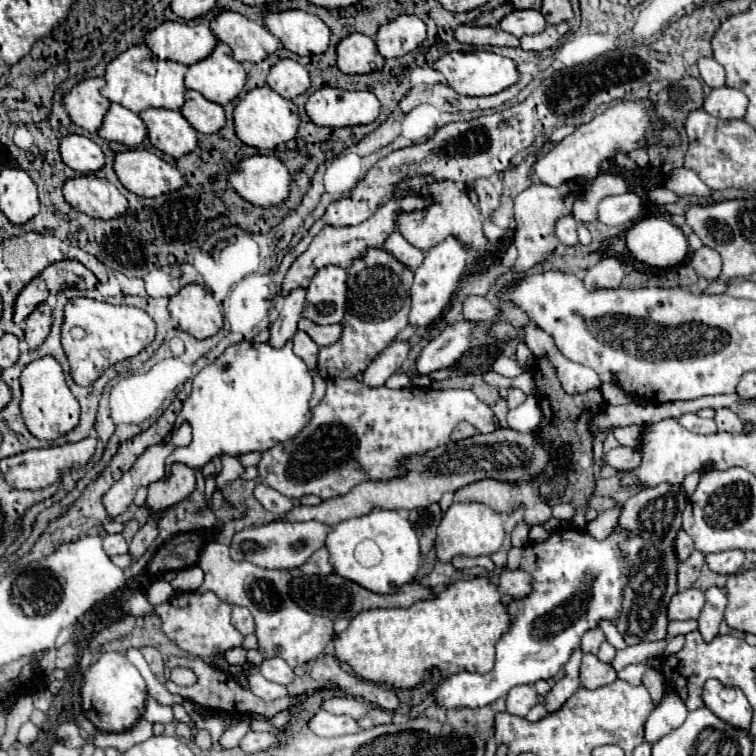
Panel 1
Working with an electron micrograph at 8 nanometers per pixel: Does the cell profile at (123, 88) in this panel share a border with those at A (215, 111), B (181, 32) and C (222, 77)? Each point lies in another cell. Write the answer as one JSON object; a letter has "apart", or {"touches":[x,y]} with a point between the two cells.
{"A":{"touches":[183,100]},"B":{"touches":[163,59]},"C":{"touches":[184,77]}}

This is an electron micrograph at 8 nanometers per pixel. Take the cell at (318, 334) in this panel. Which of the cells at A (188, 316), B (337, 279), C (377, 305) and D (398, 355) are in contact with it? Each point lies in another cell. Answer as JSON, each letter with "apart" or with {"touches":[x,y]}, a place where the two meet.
{"A":"apart","B":{"touches":[319,324]},"C":{"touches":[337,340]},"D":"apart"}

